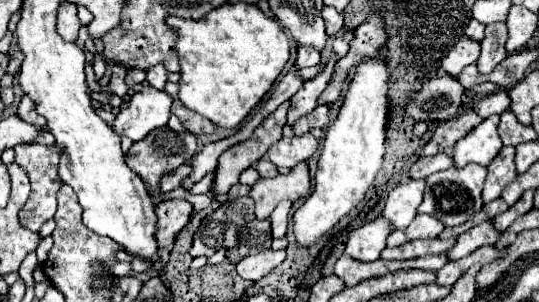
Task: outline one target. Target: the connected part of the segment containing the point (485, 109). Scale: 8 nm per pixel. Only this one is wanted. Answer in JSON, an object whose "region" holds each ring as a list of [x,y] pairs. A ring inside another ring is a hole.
{"region":[[[498,90],[494,94],[484,96],[478,104],[474,104],[474,110],[476,110],[478,116],[488,118],[488,116],[494,116],[494,114],[502,114],[504,110],[508,110],[508,106],[510,106],[508,92],[506,90]]]}

